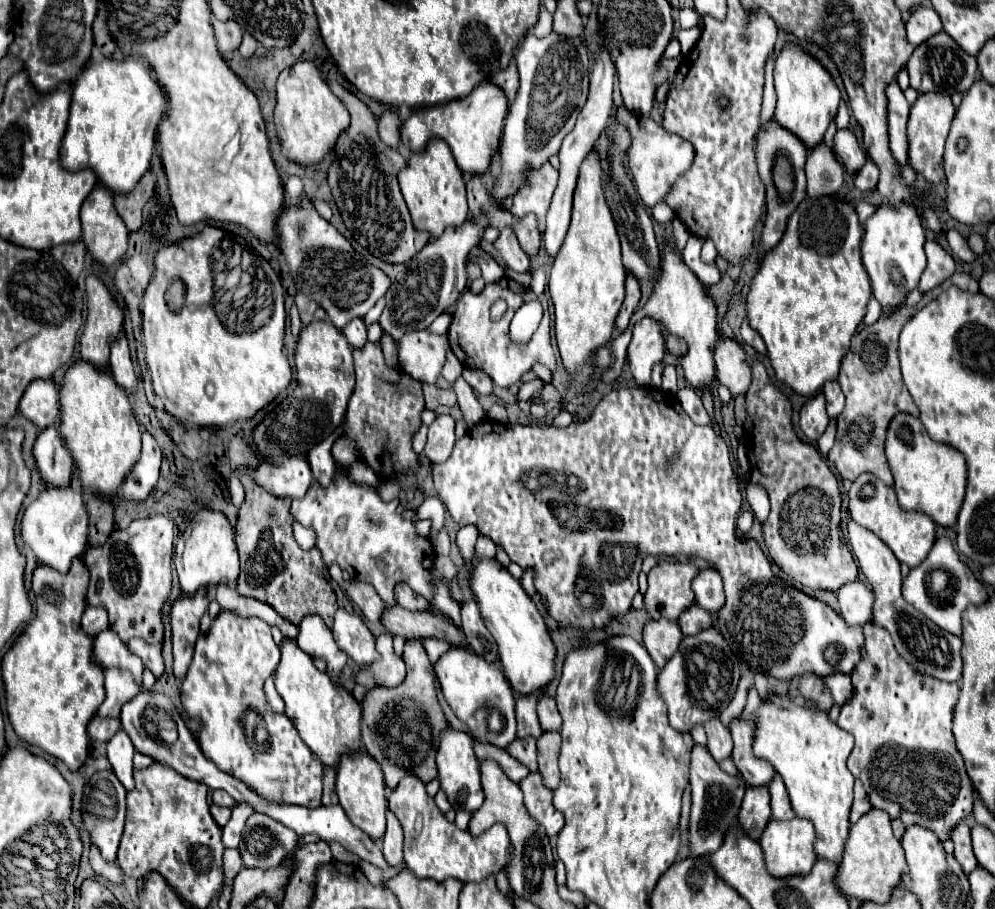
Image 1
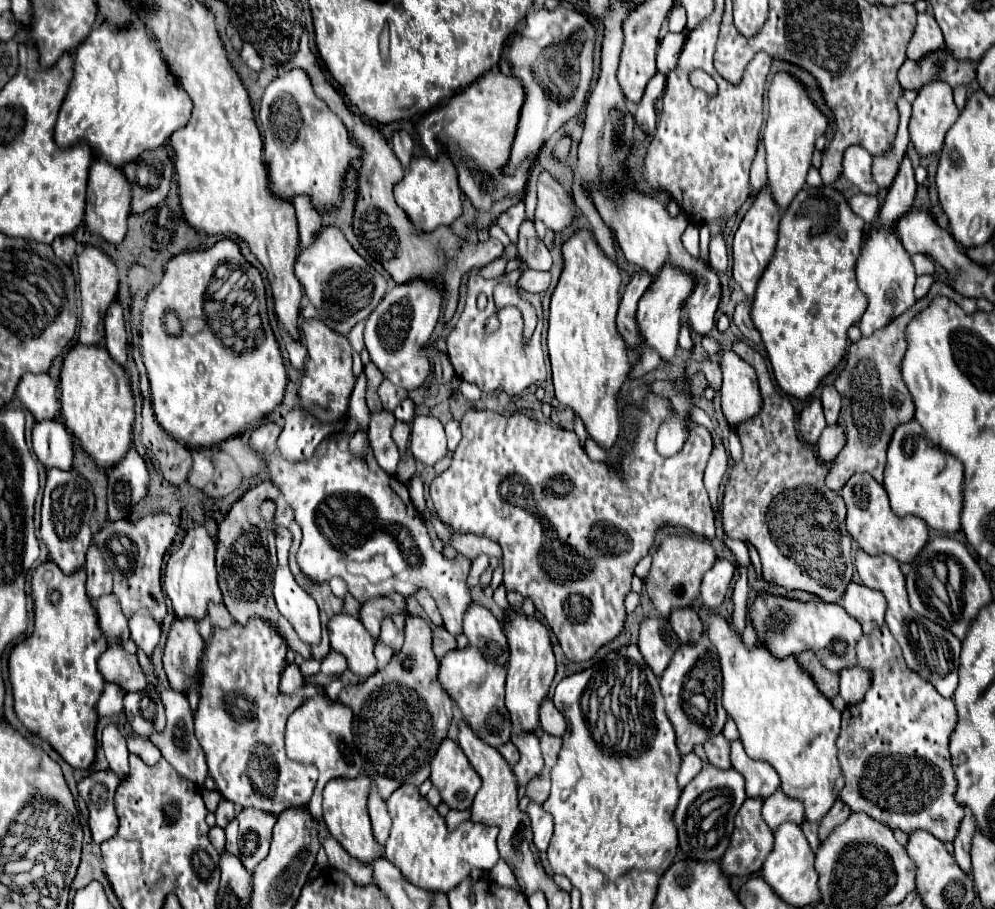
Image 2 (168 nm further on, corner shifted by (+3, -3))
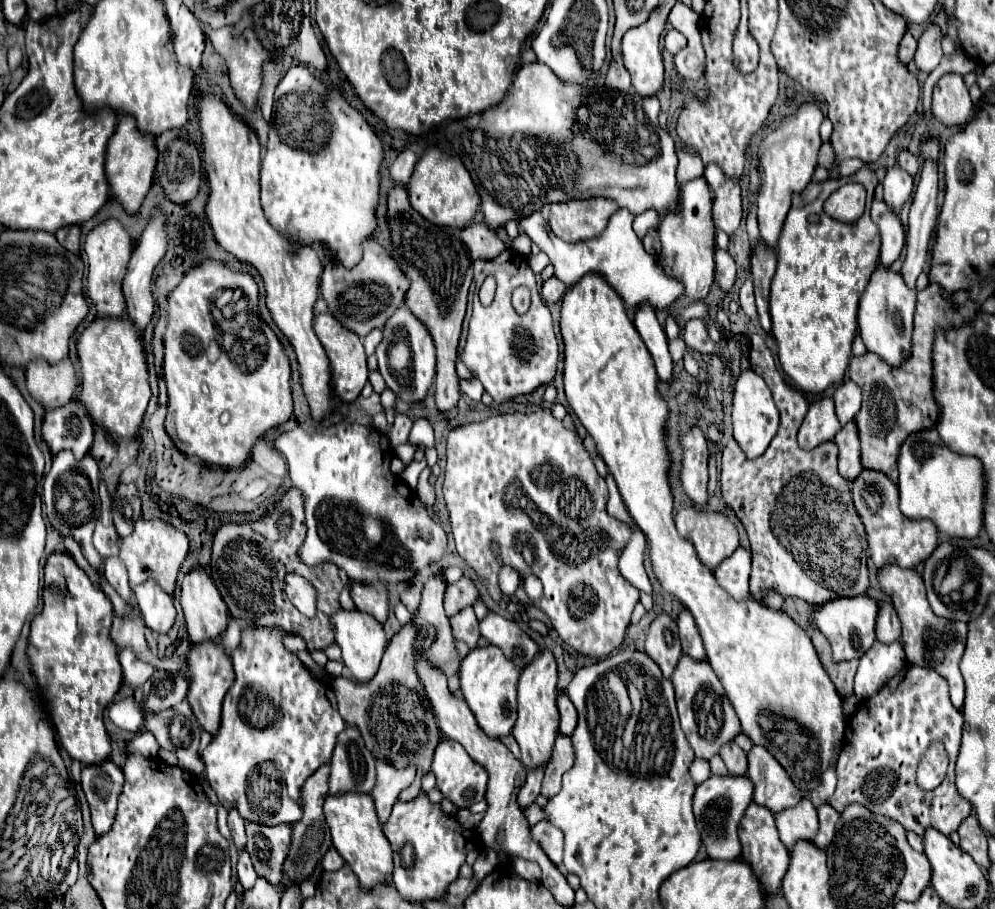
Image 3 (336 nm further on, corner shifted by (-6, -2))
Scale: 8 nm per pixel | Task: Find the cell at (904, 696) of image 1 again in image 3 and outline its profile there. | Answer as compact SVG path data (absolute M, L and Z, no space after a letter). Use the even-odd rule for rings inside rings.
M907 662L899 674L849 718L845 746L837 762L837 790L829 804L837 812L843 812L849 804L863 804L873 814L897 820L905 830L913 830L919 836L927 828L949 836L971 814L971 804L959 796L955 786L961 730L963 714L951 704L947 682L935 670ZM933 742L945 746L949 770L935 790L921 790L917 786L917 762Z

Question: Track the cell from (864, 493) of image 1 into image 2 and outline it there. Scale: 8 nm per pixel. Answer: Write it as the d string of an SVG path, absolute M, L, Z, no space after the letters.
M858 473L848 479L842 487L842 499L848 507L846 527L850 535L858 541L860 549L868 555L892 555L898 563L912 563L914 557L922 551L928 541L928 525L918 517L898 517L892 513L888 505L886 489L876 483L874 477L866 473Z

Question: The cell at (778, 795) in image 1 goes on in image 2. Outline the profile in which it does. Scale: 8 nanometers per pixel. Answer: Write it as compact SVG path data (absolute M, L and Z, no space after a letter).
M780 789L770 795L766 801L764 801L764 807L762 807L762 817L766 821L766 825L776 831L778 825L790 821L790 823L796 823L800 825L802 819L804 819L804 807L798 799L790 799L788 795L784 795Z

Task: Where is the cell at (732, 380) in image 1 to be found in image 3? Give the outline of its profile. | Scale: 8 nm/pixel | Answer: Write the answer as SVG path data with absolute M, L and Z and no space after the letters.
M751 368L743 370L735 382L735 392L733 392L733 436L735 440L743 446L749 458L757 458L771 444L773 436L777 434L777 426L779 426L779 412L773 404L771 390L767 388L765 380L759 374L755 374Z

